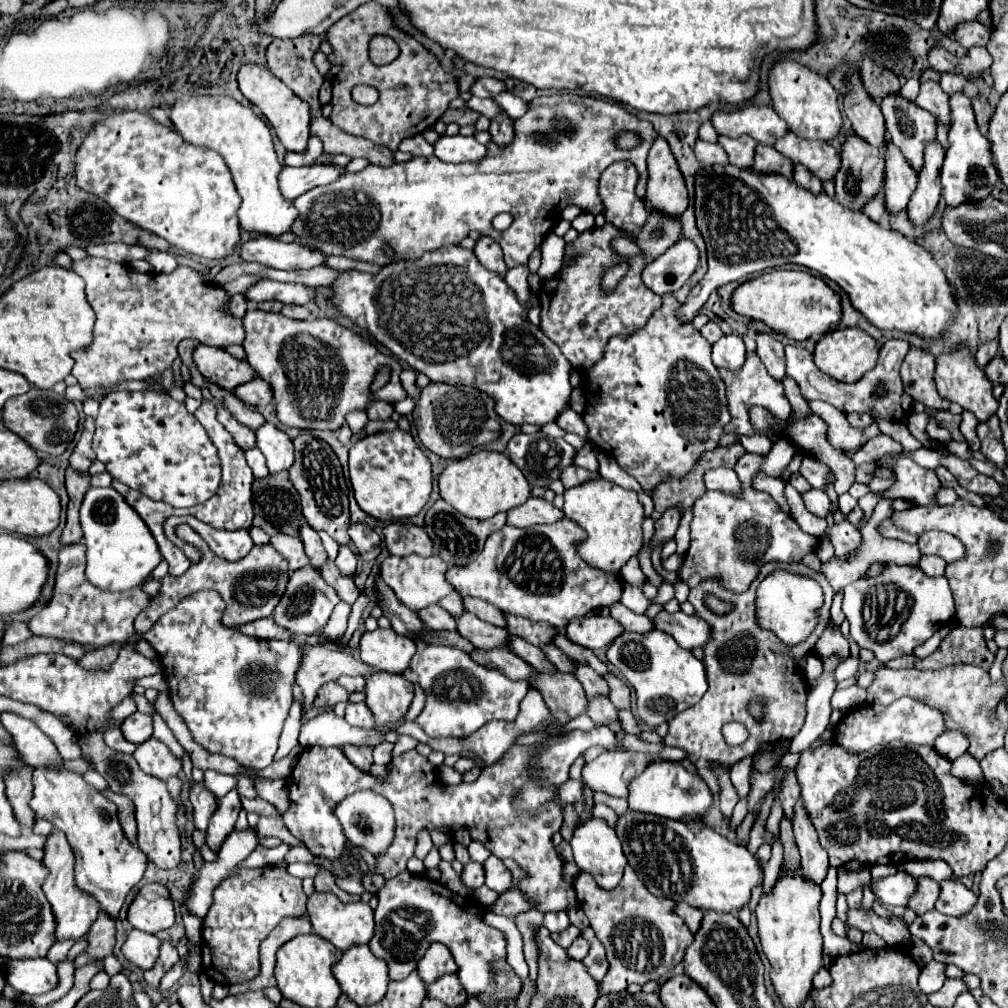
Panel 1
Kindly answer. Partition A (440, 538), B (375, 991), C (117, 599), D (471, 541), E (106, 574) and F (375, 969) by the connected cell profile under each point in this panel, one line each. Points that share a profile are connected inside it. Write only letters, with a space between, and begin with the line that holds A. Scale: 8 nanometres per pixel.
A D
B F
C
E

